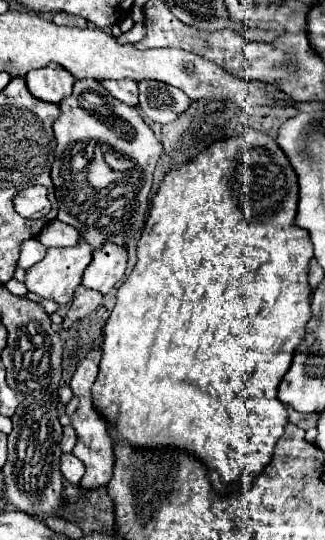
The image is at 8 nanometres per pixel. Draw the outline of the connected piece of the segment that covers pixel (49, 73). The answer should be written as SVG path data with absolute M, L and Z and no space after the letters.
M45 66L31 70L25 76L29 92L43 102L59 102L63 96L71 94L75 78L61 66Z

